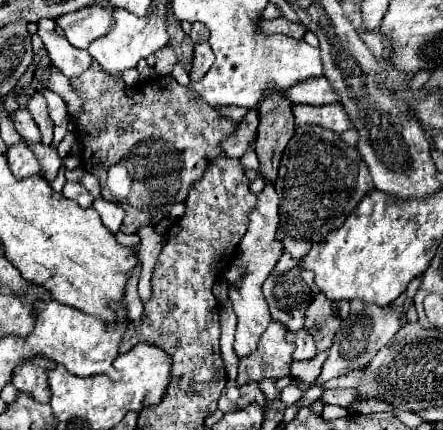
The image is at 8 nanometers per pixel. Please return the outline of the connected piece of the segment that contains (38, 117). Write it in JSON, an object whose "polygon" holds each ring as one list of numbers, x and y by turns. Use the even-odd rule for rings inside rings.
{"polygon":[[36,91,30,95,28,99,28,111,32,113,36,125,40,127,40,135,42,135,42,143,44,145,50,145,52,143,52,119,48,115,48,105,46,105,46,99,42,95,42,91]]}

